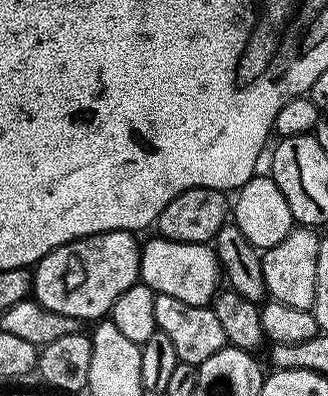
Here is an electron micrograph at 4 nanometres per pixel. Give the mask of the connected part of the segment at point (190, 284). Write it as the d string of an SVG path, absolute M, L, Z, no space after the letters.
M155 237L140 248L140 278L157 295L178 297L186 305L209 306L222 287L222 272L215 250L207 243L179 243Z

